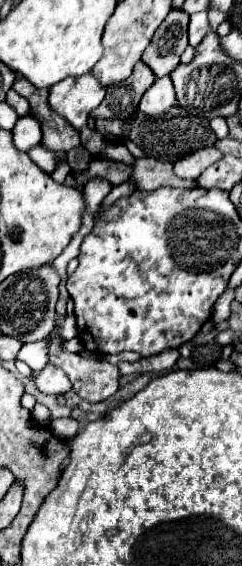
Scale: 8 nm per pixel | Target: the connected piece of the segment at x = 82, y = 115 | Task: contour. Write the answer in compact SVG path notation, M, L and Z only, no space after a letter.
M91 75L67 77L49 89L49 107L65 117L75 129L83 129L89 113L99 107L105 87Z

